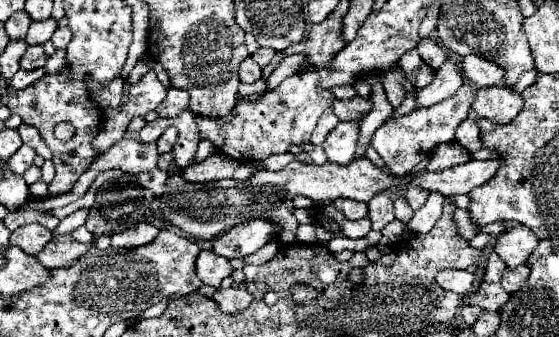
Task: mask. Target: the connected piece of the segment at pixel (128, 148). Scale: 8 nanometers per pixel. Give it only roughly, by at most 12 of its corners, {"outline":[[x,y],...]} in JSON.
{"outline":[[121,139],[81,175],[71,193],[51,195],[25,207],[65,207],[87,193],[103,171],[127,173],[157,167],[155,143]]}

